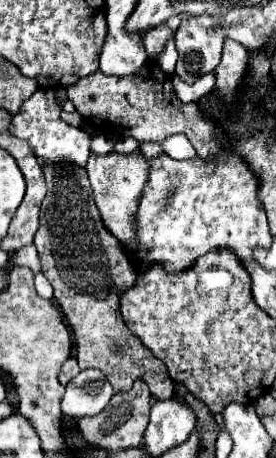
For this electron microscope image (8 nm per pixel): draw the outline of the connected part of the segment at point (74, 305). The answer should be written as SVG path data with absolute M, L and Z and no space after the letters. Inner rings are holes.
M45 165L43 173L47 179L47 197L41 207L35 247L41 259L41 271L53 285L55 299L75 333L79 367L101 369L115 391L127 391L135 379L143 379L157 401L171 399L173 381L167 367L163 361L151 357L123 323L119 299L135 285L137 273L119 247L119 241L103 225L87 173L69 165ZM115 349L119 349L119 353L115 353Z

